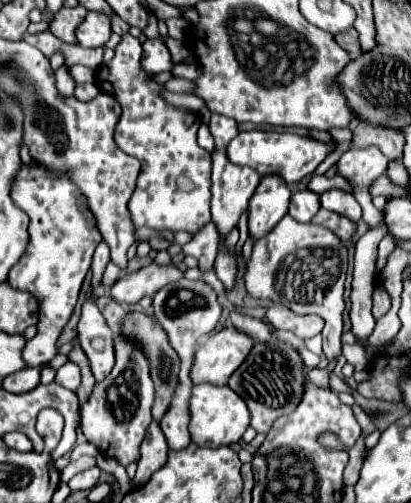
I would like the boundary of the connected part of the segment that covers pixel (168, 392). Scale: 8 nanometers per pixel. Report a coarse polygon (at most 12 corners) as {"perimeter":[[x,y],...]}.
{"perimeter":[[132,313],[122,333],[138,339],[156,389],[160,421],[178,387],[180,357],[148,315]]}

